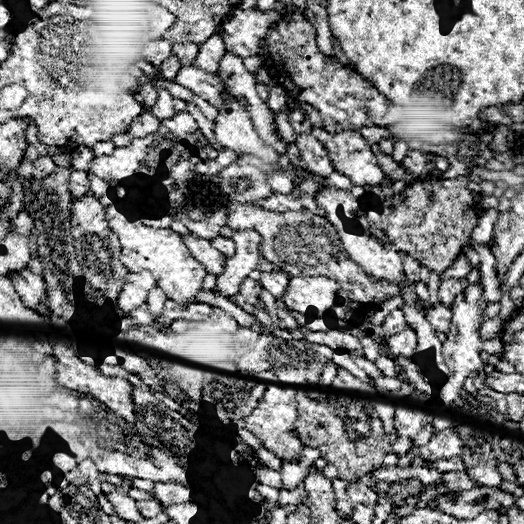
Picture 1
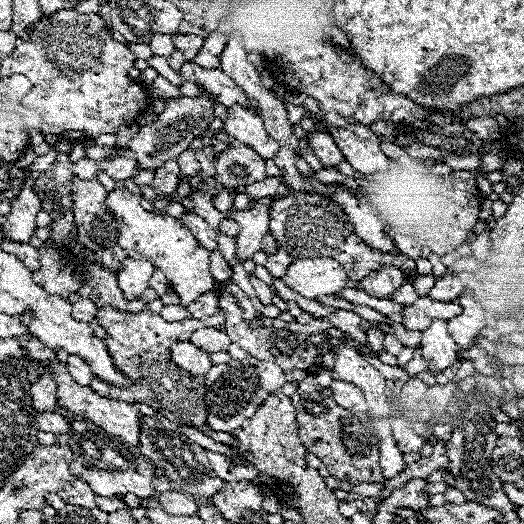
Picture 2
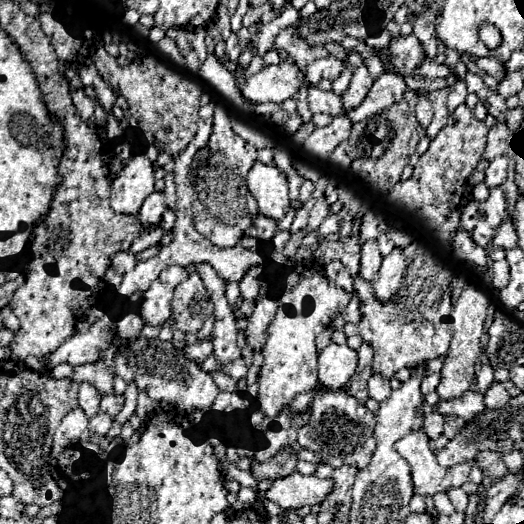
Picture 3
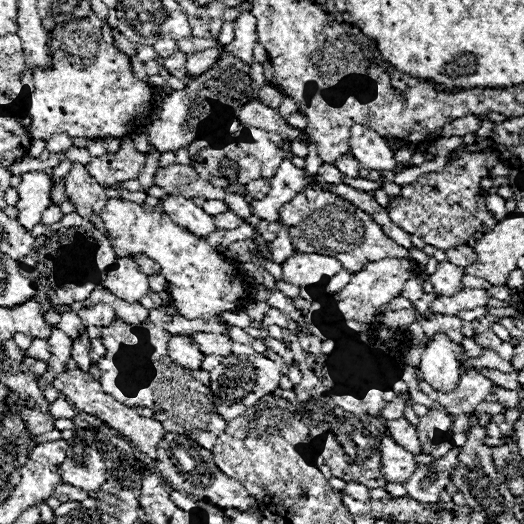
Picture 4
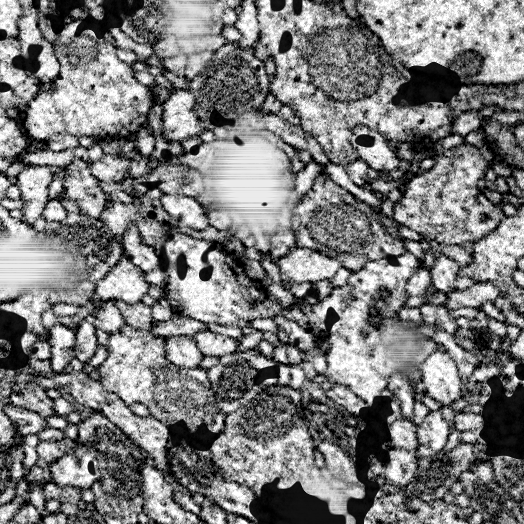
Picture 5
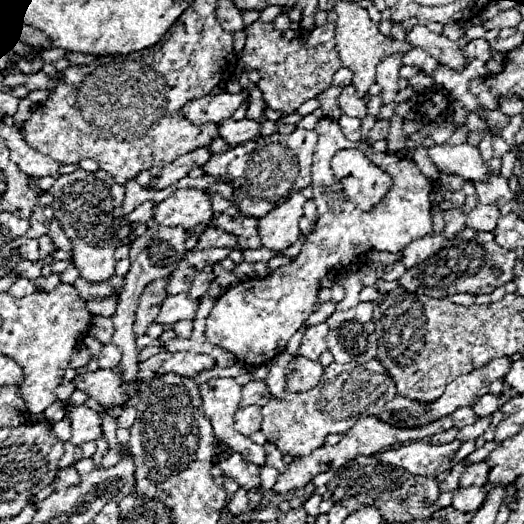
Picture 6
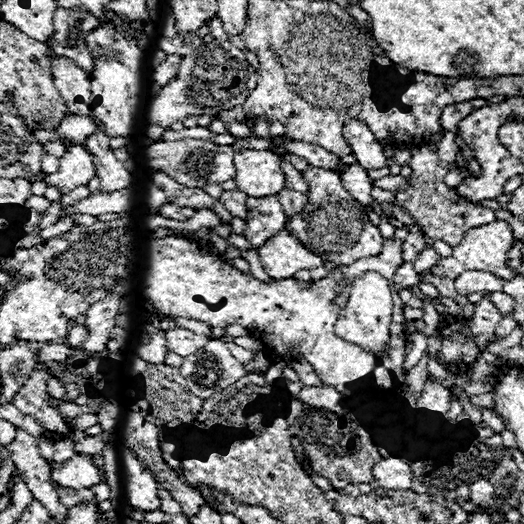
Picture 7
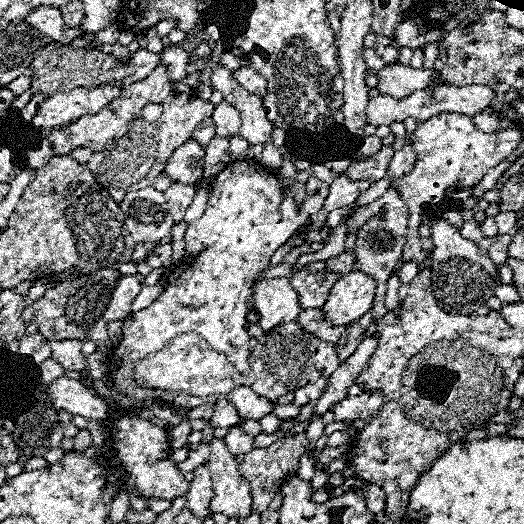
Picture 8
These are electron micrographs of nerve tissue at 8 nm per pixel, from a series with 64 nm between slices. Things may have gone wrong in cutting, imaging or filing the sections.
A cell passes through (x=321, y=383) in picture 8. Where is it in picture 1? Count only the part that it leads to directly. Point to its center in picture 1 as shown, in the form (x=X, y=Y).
(x=311, y=154)

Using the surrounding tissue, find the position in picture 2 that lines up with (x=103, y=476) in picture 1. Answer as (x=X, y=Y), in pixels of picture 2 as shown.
(x=99, y=495)

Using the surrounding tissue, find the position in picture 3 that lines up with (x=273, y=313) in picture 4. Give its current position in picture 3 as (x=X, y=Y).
(x=321, y=211)

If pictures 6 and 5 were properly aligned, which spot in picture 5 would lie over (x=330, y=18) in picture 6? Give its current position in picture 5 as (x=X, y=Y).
(x=510, y=212)

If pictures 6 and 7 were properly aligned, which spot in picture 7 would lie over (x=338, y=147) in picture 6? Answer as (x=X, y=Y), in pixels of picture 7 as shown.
(x=381, y=275)

